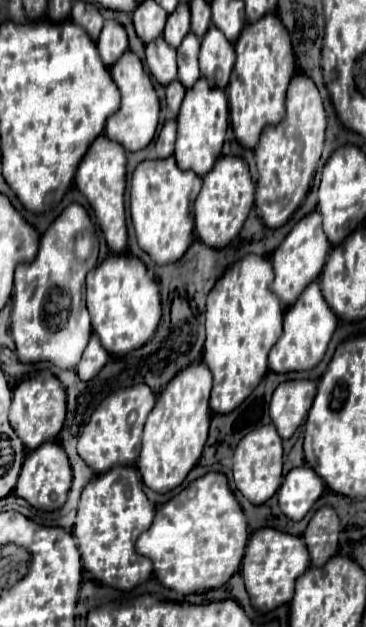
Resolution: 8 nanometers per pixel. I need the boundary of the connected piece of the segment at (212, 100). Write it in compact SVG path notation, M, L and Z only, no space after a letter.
M200 78L184 96L180 114L178 114L178 138L176 138L176 164L180 170L192 170L198 176L208 174L218 160L224 136L228 128L228 98L222 90L212 90L206 78Z

